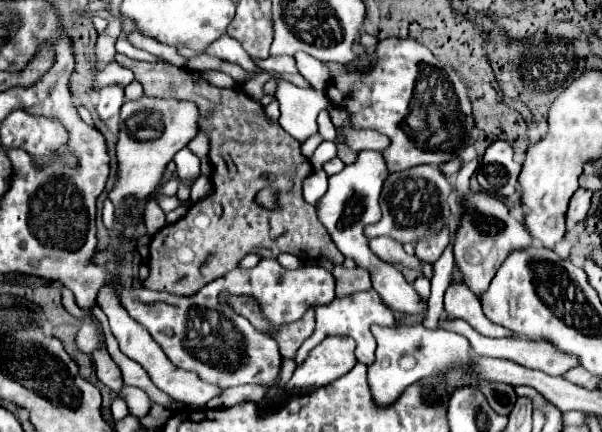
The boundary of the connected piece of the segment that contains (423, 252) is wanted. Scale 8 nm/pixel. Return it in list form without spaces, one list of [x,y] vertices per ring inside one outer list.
[[[448,228],[442,230],[438,236],[416,242],[416,256],[424,262],[436,262],[442,250],[448,246]]]

